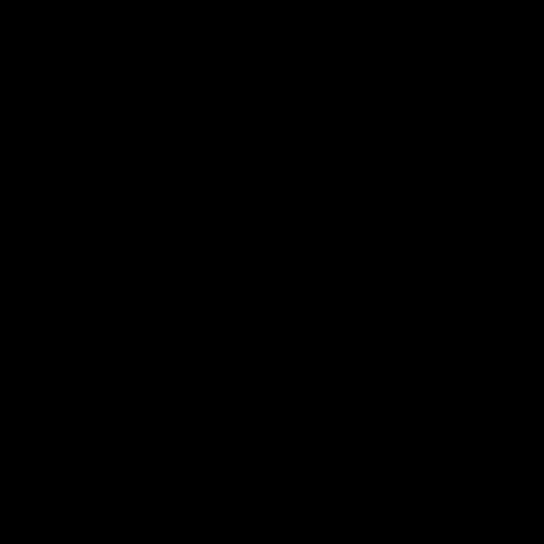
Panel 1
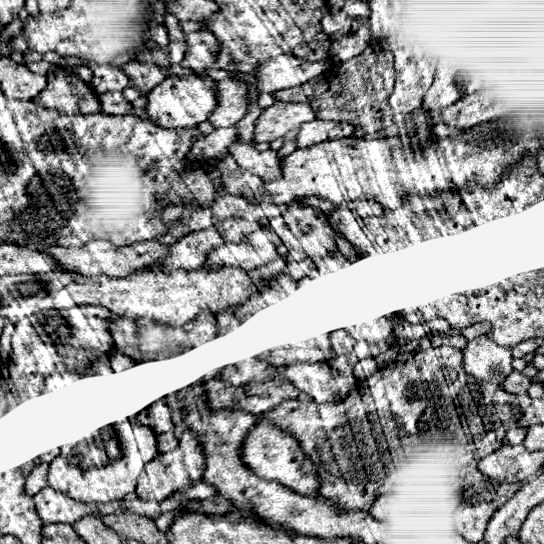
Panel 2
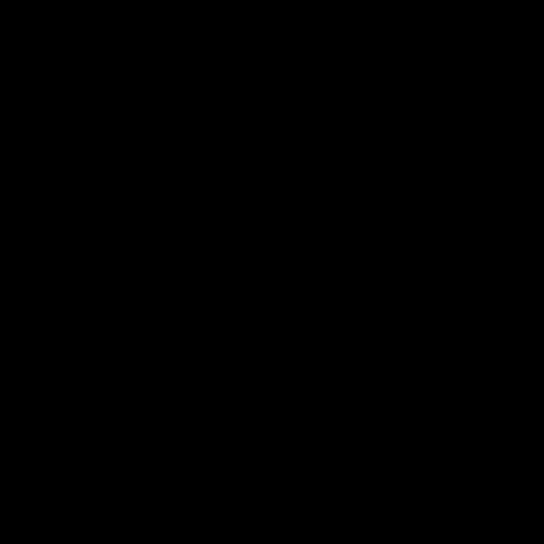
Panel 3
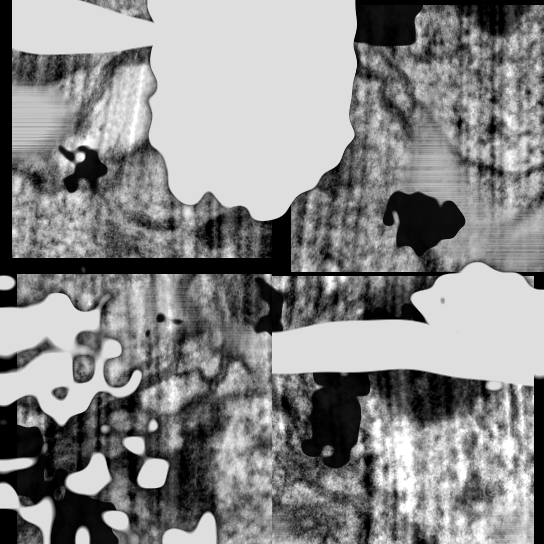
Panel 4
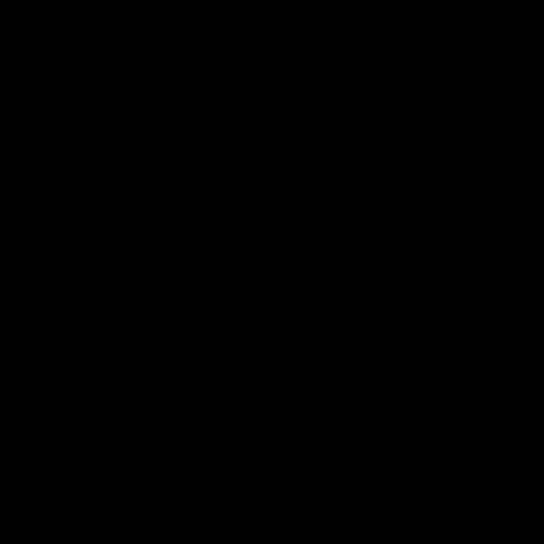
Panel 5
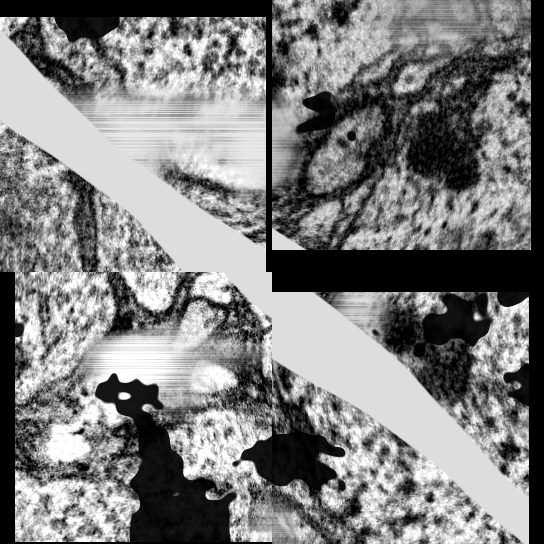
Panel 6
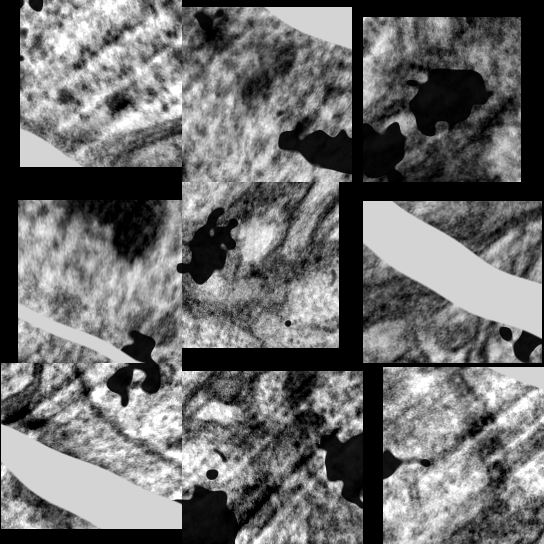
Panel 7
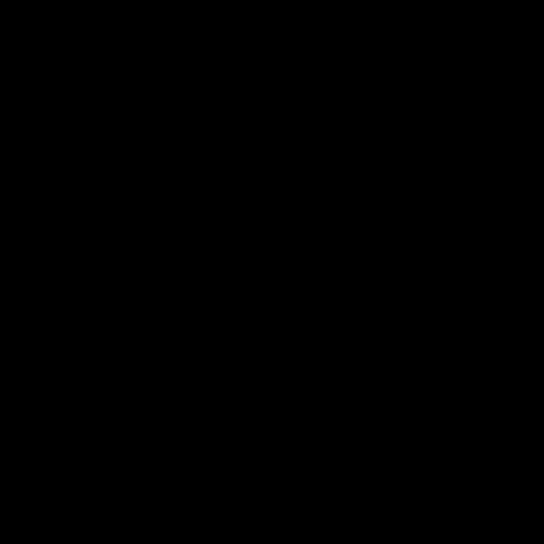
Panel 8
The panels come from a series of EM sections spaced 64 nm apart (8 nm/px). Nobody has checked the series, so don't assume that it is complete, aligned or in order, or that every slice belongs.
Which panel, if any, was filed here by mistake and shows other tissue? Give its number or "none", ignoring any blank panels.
2

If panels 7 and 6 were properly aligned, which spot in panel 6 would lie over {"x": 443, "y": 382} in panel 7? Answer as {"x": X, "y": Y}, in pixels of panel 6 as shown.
{"x": 56, "y": 178}

